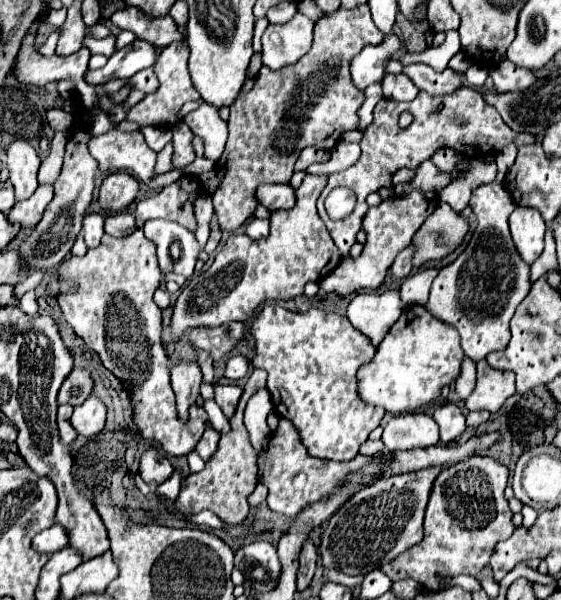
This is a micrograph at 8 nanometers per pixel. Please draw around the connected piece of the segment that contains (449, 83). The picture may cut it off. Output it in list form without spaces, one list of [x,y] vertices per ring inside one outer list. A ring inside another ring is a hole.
[[[412,63],[404,67],[404,73],[414,81],[414,85],[420,91],[426,91],[428,95],[452,95],[456,89],[462,87],[464,73],[454,69],[444,69],[442,73],[434,71],[426,63]]]

